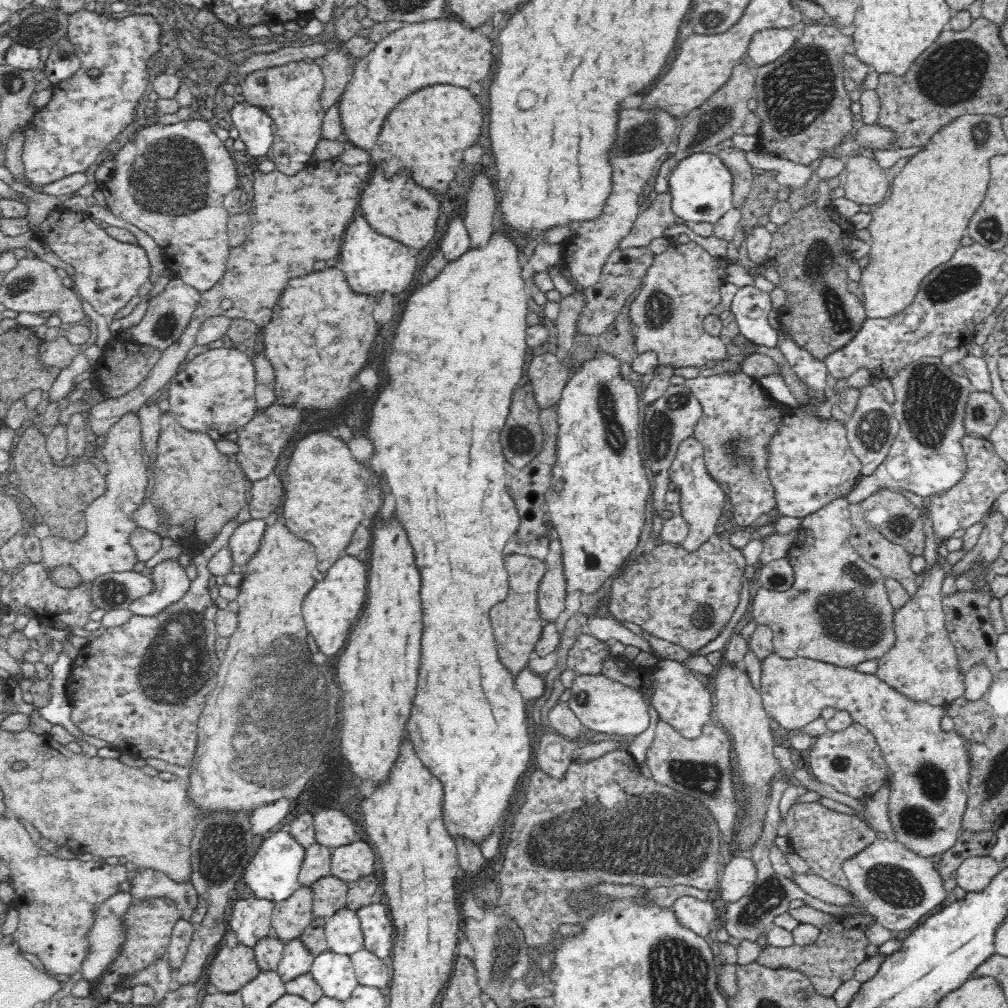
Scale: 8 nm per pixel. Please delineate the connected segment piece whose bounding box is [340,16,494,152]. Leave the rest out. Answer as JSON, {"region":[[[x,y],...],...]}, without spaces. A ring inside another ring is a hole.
{"region":[[[455,17],[406,23],[394,30],[352,67],[347,90],[340,96],[344,134],[349,145],[372,152],[388,115],[412,92],[426,86],[450,84],[468,88],[490,76],[494,56],[490,44],[472,46],[472,32]]]}

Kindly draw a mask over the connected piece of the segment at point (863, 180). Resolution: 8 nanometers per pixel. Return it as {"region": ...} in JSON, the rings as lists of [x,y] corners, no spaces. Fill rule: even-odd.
{"region":[[[852,156],[846,158],[845,167],[845,198],[872,208],[883,201],[888,190],[888,180],[881,162],[866,156]]]}

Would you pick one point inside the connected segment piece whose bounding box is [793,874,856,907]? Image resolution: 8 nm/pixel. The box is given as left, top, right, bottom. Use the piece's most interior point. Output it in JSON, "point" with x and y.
{"point":[816,886]}

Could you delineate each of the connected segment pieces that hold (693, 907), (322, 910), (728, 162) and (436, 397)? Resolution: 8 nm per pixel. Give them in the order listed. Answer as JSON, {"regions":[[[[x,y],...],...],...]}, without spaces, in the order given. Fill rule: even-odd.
{"regions":[[[[680,896],[669,911],[677,918],[682,928],[692,930],[698,936],[707,938],[715,919],[714,906],[707,900],[700,900],[694,896]]],[[[324,876],[312,884],[314,918],[332,918],[347,904],[347,883],[335,876]]],[[[719,147],[716,153],[733,176],[733,208],[741,209],[746,197],[750,194],[750,190],[752,190],[752,182],[754,182],[753,166],[750,165],[745,152],[738,148]]],[[[493,232],[484,248],[476,248],[476,250],[471,248],[460,260],[456,260],[454,264],[448,264],[436,280],[432,280],[428,286],[414,292],[408,300],[408,306],[406,306],[404,316],[402,316],[398,330],[396,330],[396,338],[392,342],[392,350],[386,358],[390,382],[386,384],[384,392],[378,396],[374,410],[372,410],[372,416],[368,416],[367,424],[370,428],[356,429],[358,431],[353,433],[370,438],[374,444],[374,456],[370,458],[370,468],[374,470],[374,474],[378,474],[386,482],[386,486],[390,488],[390,492],[394,496],[396,518],[408,536],[408,542],[410,542],[412,552],[414,552],[414,564],[416,564],[420,578],[422,578],[422,588],[420,588],[422,622],[424,622],[422,662],[420,662],[418,694],[414,700],[412,718],[408,722],[410,740],[412,740],[414,752],[420,756],[420,762],[424,764],[424,768],[428,768],[428,772],[434,778],[438,778],[442,788],[444,788],[444,806],[442,806],[444,830],[454,840],[464,838],[464,842],[470,842],[478,848],[481,848],[488,836],[492,836],[492,832],[500,832],[499,829],[504,824],[508,806],[510,806],[512,798],[518,794],[520,780],[526,776],[526,772],[530,768],[530,758],[532,758],[532,738],[530,738],[530,730],[528,730],[531,723],[526,716],[527,702],[524,701],[514,686],[512,674],[500,664],[500,660],[496,656],[496,644],[494,644],[494,634],[490,632],[492,626],[490,626],[490,616],[488,616],[488,612],[496,604],[500,604],[508,598],[509,577],[506,569],[504,569],[504,564],[502,564],[505,558],[503,550],[507,543],[512,540],[512,536],[517,534],[520,524],[516,505],[508,493],[509,477],[504,471],[504,464],[507,460],[503,454],[503,448],[500,446],[500,432],[502,432],[510,414],[511,402],[514,400],[512,394],[515,394],[516,386],[524,374],[526,349],[529,347],[525,336],[528,328],[526,314],[529,312],[528,307],[531,300],[528,296],[528,288],[524,283],[525,280],[521,277],[521,270],[522,267],[518,263],[518,249],[516,249],[511,237],[506,236],[506,232]]]]}

